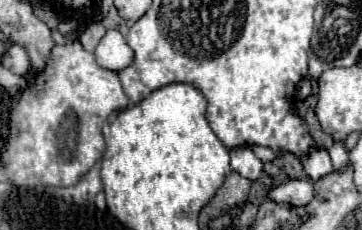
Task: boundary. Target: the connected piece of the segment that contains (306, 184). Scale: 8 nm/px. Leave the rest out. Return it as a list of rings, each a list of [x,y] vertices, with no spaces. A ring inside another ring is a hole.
[[[288,180],[278,188],[272,188],[268,192],[268,198],[272,202],[288,202],[292,206],[304,206],[312,200],[314,188],[310,180]]]

